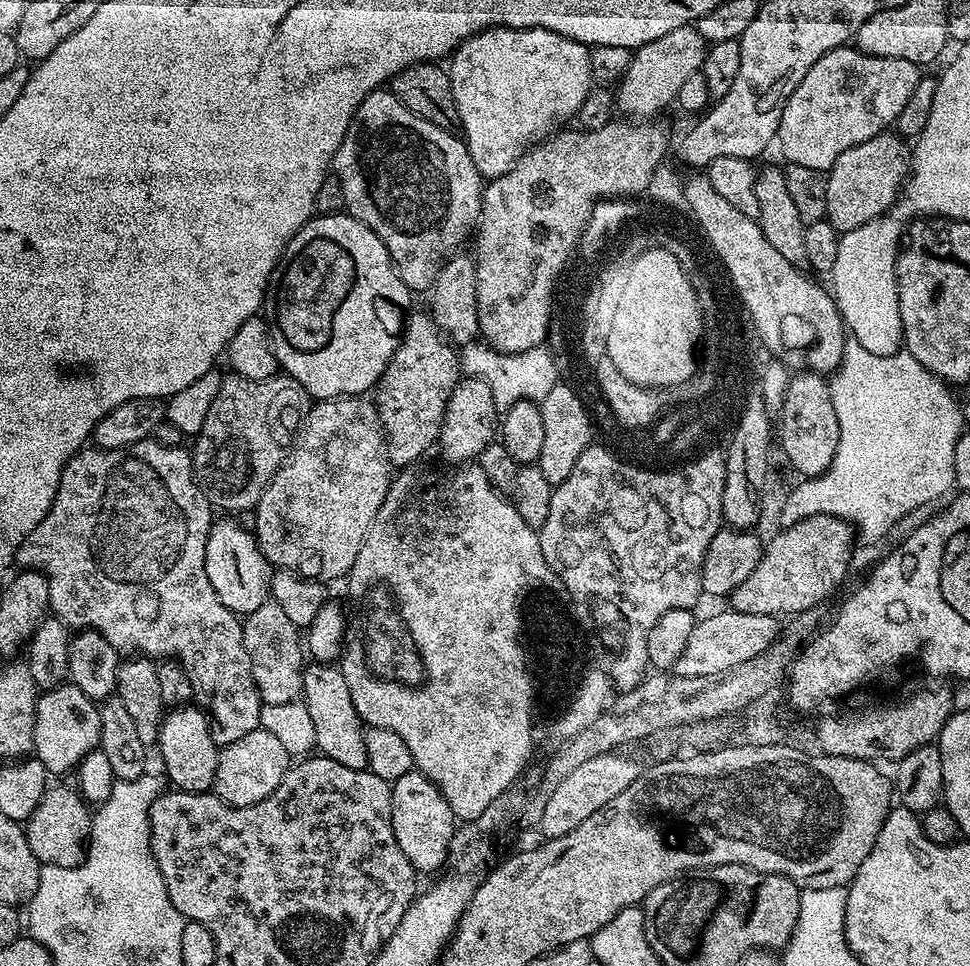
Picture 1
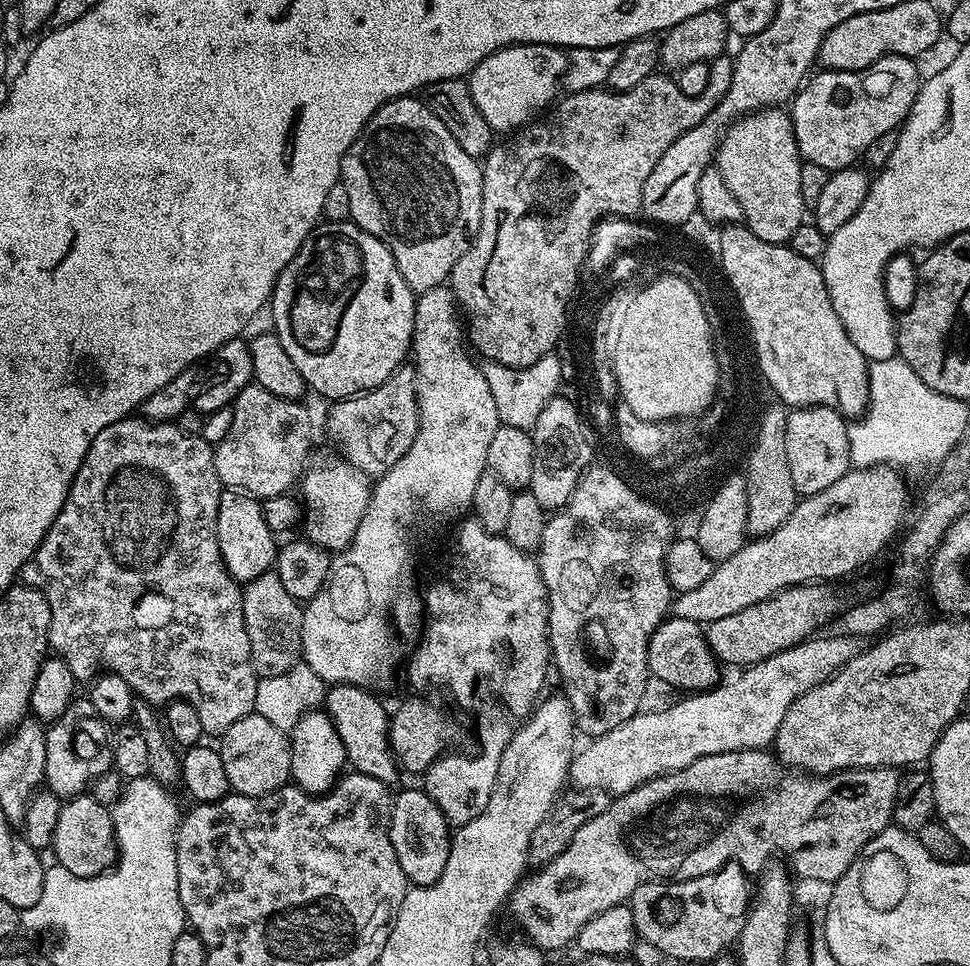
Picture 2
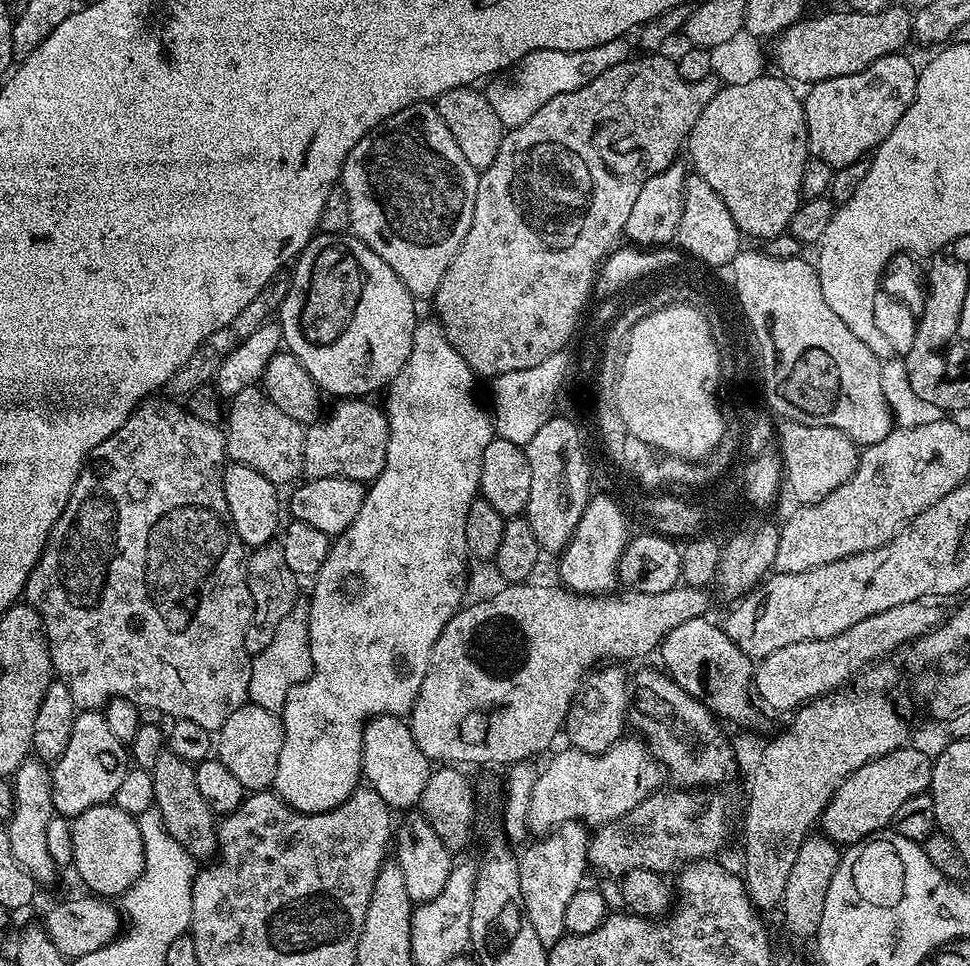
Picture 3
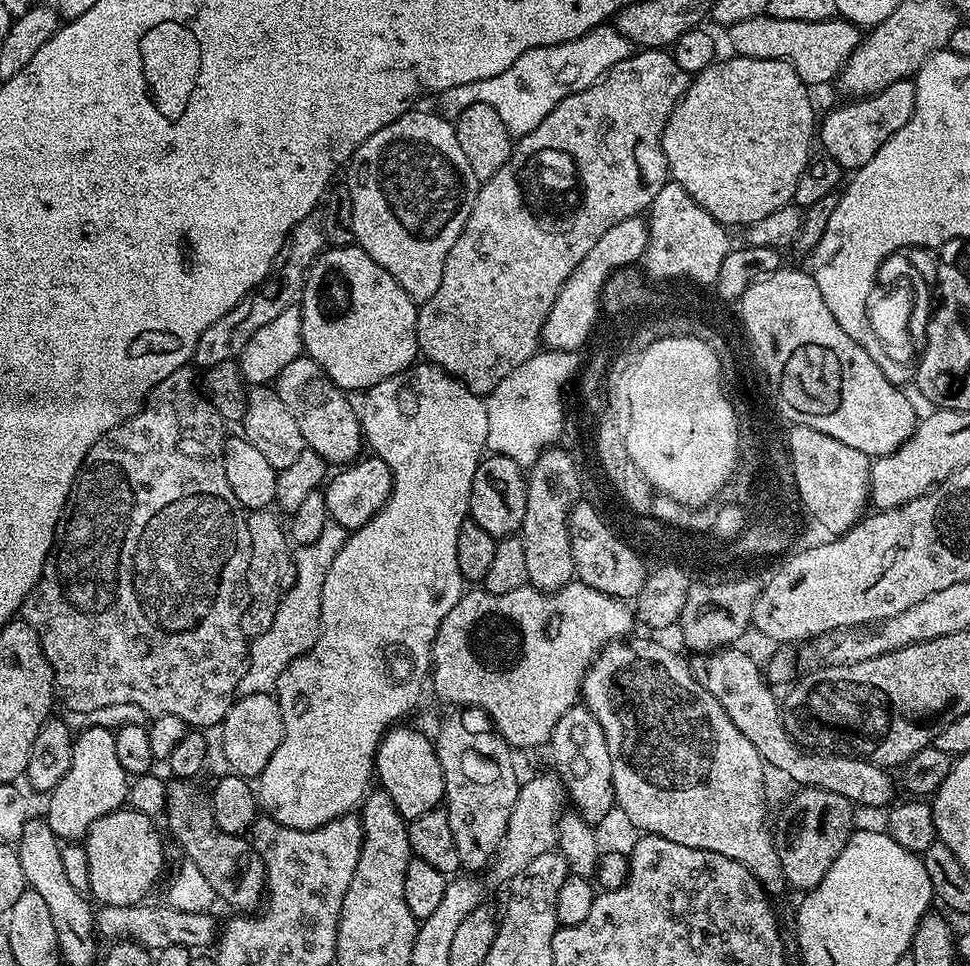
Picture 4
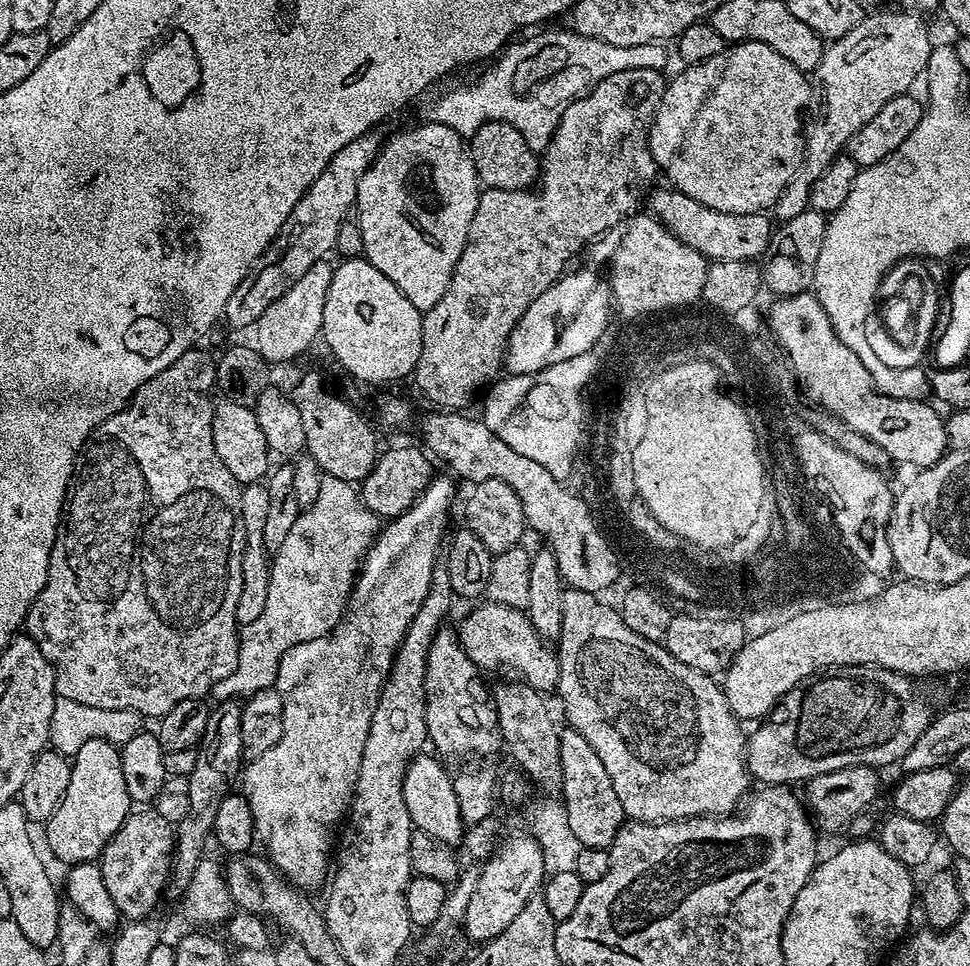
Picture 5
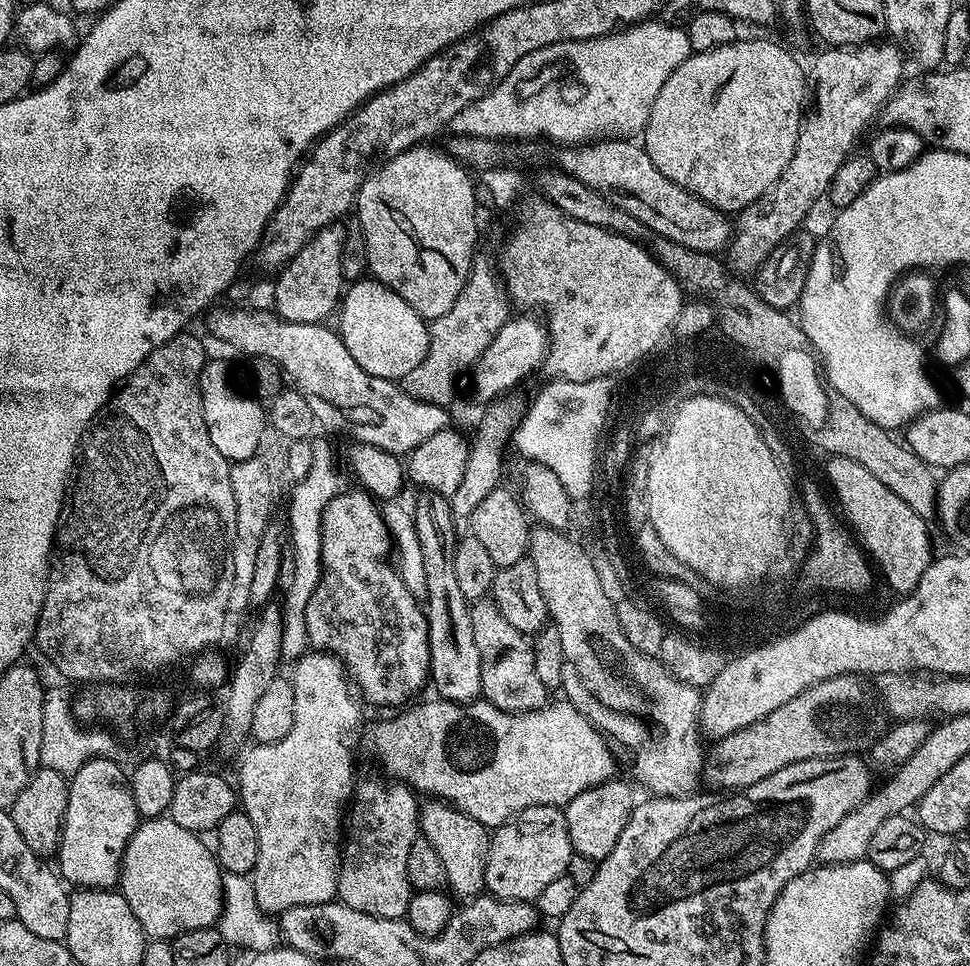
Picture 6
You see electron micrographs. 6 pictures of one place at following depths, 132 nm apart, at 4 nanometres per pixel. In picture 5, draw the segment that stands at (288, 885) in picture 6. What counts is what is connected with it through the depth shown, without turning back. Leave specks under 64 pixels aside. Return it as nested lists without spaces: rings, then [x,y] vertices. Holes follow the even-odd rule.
[[[437,475],[415,504],[383,525],[368,555],[363,557],[361,564],[364,565],[361,568],[359,565],[340,623],[322,638],[290,646],[278,662],[274,687],[282,698],[282,738],[278,738],[278,746],[270,746],[266,754],[247,761],[242,772],[242,794],[248,799],[259,843],[268,847],[267,859],[289,884],[301,890],[323,889],[329,879],[334,832],[332,836],[328,820],[343,821],[348,805],[352,803],[352,792],[358,782],[358,765],[362,762],[366,734],[370,734],[374,706],[378,706],[380,691],[396,662],[400,643],[430,590],[436,558],[442,552],[440,539],[444,531],[445,536],[449,531],[448,511],[456,496],[452,483],[451,475]]]

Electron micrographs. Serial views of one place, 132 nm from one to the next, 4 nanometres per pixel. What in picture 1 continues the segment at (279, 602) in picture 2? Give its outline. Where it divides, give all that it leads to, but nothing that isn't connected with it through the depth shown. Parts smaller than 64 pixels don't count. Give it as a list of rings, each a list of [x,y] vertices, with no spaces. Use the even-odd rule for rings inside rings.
[[[269,598],[258,610],[247,613],[242,620],[244,645],[250,654],[250,670],[260,695],[261,704],[282,706],[286,702],[300,700],[302,678],[306,667],[306,648],[302,643],[302,632],[286,618],[282,606]]]

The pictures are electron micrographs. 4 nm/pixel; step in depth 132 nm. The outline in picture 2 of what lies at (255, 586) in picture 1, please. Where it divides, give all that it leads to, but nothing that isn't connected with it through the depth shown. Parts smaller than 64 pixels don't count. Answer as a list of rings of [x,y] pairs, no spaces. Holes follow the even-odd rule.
[[[221,491],[216,537],[224,569],[237,582],[247,582],[258,578],[275,565],[278,540],[266,526],[261,501],[255,496],[247,496],[245,492]]]

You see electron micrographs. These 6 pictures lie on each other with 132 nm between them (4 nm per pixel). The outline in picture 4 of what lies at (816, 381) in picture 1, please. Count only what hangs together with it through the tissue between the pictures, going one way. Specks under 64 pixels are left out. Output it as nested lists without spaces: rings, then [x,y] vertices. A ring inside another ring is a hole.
[[[814,434],[814,448],[806,448],[800,452],[798,444],[788,454],[791,463],[791,479],[796,479],[796,492],[800,495],[801,505],[807,509],[812,504],[820,504],[811,519],[820,523],[828,534],[849,532],[855,524],[859,524],[870,504],[870,485],[872,483],[872,460],[862,450],[854,450],[854,446],[846,446],[846,442],[838,442],[838,438],[830,438],[830,434]]]

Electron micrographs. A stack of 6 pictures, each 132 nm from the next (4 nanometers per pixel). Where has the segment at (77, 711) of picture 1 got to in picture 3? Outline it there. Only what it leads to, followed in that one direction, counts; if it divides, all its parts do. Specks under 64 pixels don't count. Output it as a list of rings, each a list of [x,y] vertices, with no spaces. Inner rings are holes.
[[[81,711],[74,722],[74,730],[70,730],[70,746],[66,746],[66,754],[56,760],[50,772],[53,809],[59,815],[74,818],[94,806],[115,801],[129,769],[129,749],[114,738],[110,726],[106,726],[103,711]]]

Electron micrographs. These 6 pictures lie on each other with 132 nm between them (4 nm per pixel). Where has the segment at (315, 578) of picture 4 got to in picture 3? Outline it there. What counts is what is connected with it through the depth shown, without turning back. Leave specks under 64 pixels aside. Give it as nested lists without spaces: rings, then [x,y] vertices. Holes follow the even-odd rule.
[[[304,598],[297,599],[290,614],[278,622],[278,630],[274,630],[274,642],[262,652],[255,653],[250,663],[250,690],[248,699],[251,703],[262,706],[262,710],[280,714],[284,711],[286,694],[294,690],[312,672],[312,655],[310,654],[310,634],[308,633],[308,606],[309,601]]]

